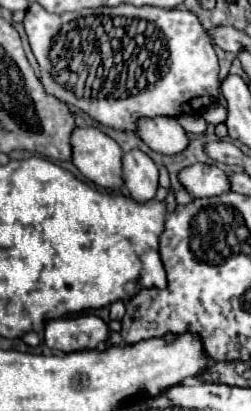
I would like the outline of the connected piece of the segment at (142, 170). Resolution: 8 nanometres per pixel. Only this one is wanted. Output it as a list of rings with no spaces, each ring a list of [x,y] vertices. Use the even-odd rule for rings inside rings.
[[[131,149],[123,155],[123,183],[127,187],[129,177],[129,193],[137,201],[149,201],[157,193],[157,165],[155,161],[143,153],[141,149]]]

